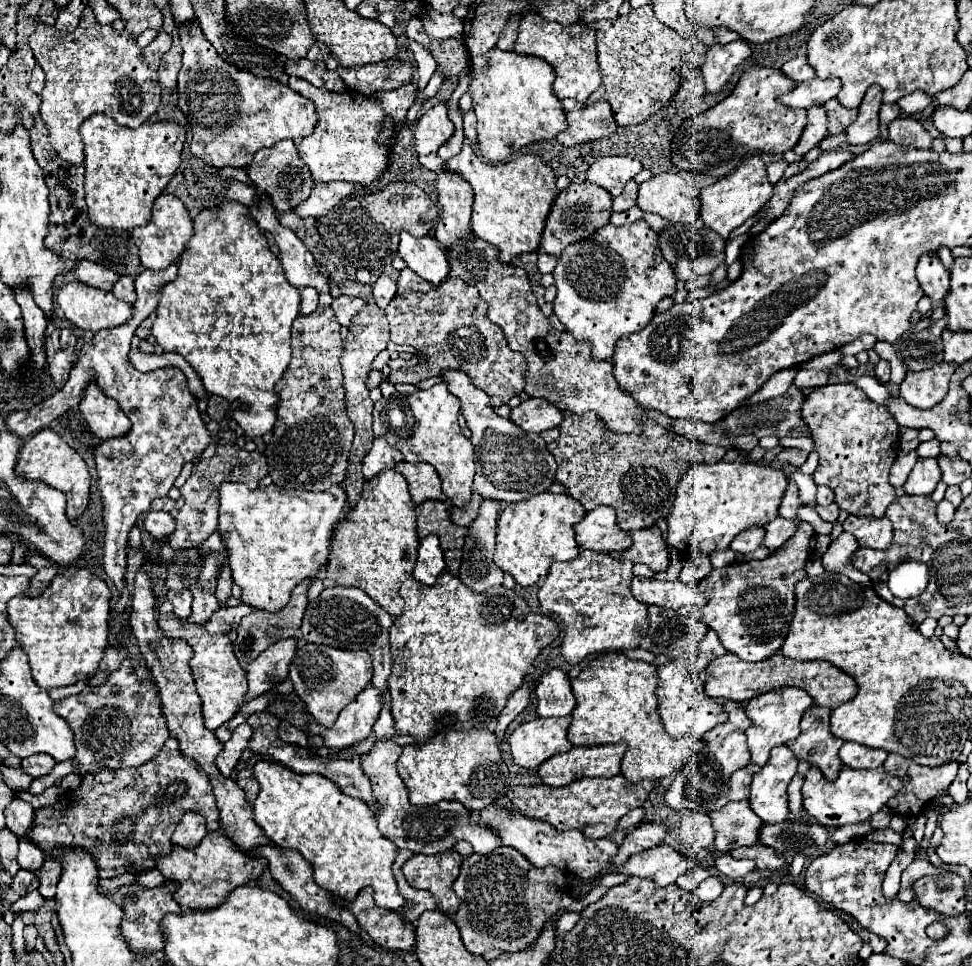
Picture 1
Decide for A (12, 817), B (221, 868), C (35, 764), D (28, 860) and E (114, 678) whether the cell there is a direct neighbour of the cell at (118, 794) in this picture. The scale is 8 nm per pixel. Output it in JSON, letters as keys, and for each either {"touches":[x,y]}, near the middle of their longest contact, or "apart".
{"A":{"touches":[31,823]},"B":{"touches":[162,856]},"C":"apart","D":{"touches":[37,846]},"E":{"touches":[120,768]}}

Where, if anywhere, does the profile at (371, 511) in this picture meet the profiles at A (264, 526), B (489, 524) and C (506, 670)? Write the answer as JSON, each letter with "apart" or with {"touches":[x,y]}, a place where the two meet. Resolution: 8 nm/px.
{"A":{"touches":[329,542]},"B":"apart","C":{"touches":[402,597]}}

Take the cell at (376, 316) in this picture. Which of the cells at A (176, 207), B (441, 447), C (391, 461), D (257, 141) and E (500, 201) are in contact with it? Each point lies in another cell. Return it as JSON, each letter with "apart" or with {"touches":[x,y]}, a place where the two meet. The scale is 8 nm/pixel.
{"A":"apart","B":{"touches":[371,420]},"C":{"touches":[366,454]},"D":"apart","E":"apart"}

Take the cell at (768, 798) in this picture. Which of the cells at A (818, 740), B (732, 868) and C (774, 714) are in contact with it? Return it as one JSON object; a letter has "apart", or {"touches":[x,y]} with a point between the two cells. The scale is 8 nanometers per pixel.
{"A":{"touches":[792,752]},"B":"apart","C":{"touches":[770,752]}}

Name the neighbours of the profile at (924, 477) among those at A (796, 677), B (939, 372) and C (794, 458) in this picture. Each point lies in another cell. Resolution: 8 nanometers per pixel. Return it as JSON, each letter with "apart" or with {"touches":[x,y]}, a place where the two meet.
{"A":"apart","B":"apart","C":"apart"}

